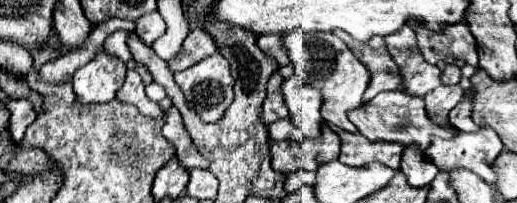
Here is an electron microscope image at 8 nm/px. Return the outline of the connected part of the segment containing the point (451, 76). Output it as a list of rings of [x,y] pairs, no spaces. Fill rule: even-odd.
[[[454,64],[446,66],[446,68],[442,70],[442,82],[444,82],[444,84],[458,84],[458,82],[460,82],[460,68],[454,66]]]

